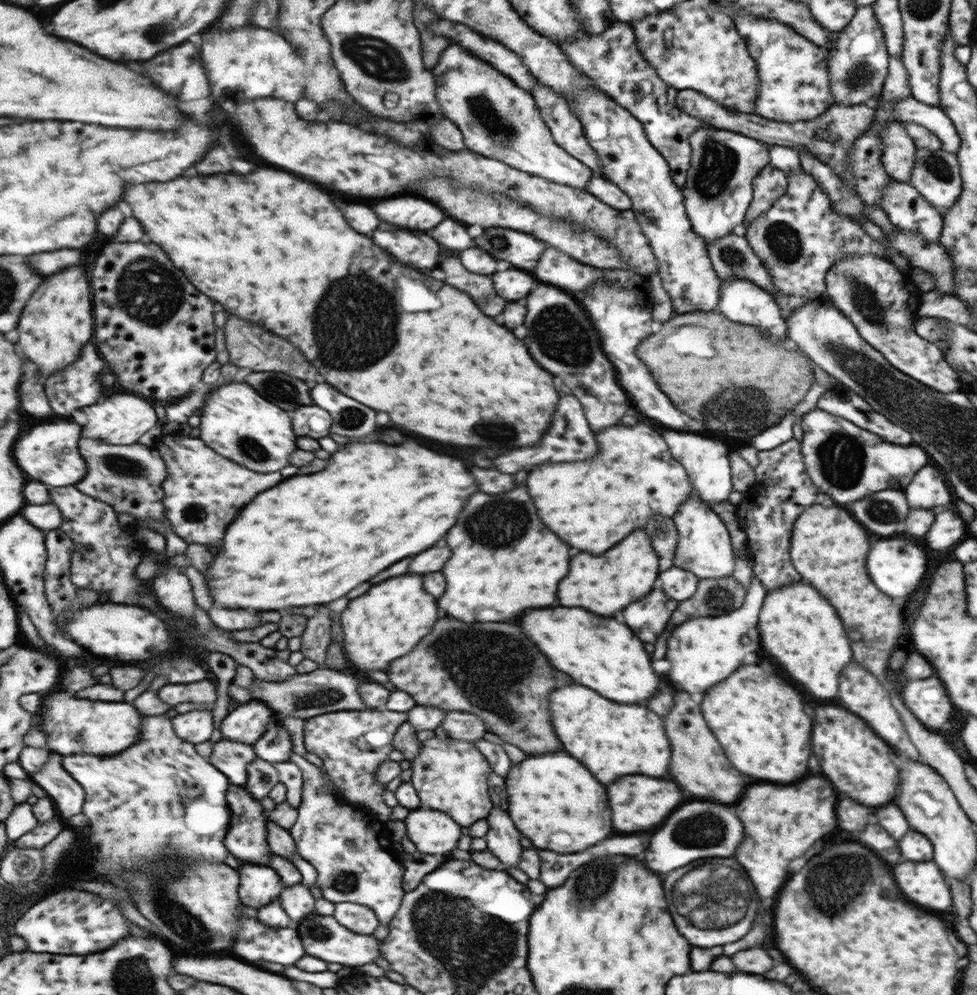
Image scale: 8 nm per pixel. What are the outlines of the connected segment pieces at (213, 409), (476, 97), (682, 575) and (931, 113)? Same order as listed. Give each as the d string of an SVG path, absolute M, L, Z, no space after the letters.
M231 381L215 388L211 396L207 396L205 406L201 410L199 424L200 437L219 454L227 456L249 470L255 472L279 472L291 464L291 454L297 450L297 434L293 432L293 422L289 412L283 412L279 406L267 402L266 398L259 396L255 388L251 388L247 382Z
M453 41L441 50L430 71L439 88L435 90L435 101L439 102L443 116L460 130L467 150L498 159L537 178L585 190L593 172L554 141L529 92Z
M667 565L659 574L661 590L667 594L667 598L677 602L687 600L695 592L698 579L692 572L671 565Z
M909 95L893 101L891 114L898 123L913 122L926 127L942 142L942 151L956 153L961 145L953 123L938 106L929 106Z

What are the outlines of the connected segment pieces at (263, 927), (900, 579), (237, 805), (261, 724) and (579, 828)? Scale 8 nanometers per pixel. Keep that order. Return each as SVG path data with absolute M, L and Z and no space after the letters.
M246 907L239 917L239 946L235 946L235 952L247 962L257 965L263 960L291 966L308 955L297 928L271 928L259 920L256 911Z
M877 540L871 544L871 554L867 554L867 570L871 570L871 578L875 578L875 586L879 586L883 594L891 598L905 596L917 586L917 582L925 574L925 552L907 540Z
M231 784L227 794L227 801L231 807L231 828L227 832L226 845L230 853L240 862L253 865L269 865L273 858L273 849L269 845L269 827L267 827L268 811L261 806L259 799L255 799L245 787Z
M254 698L247 702L247 704L239 704L239 706L233 709L222 721L220 726L222 739L254 745L261 739L262 735L267 732L274 712L275 711L266 702Z
M565 752L525 758L517 766L511 766L505 786L509 818L535 848L571 854L613 834L605 786Z

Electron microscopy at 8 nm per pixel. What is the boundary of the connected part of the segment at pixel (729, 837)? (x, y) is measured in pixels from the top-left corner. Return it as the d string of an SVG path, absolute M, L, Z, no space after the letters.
M691 802L685 804L683 810L675 810L675 814L671 814L671 818L667 818L667 822L651 836L649 846L643 850L643 864L649 870L655 870L655 874L665 874L671 872L683 864L689 864L697 858L719 857L728 859L733 854L735 846L741 842L741 822L737 820L737 816L733 814L731 808L727 806L719 806L719 804L711 804L711 802Z

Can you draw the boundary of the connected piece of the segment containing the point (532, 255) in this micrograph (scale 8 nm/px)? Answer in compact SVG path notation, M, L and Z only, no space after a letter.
M487 228L475 240L475 246L487 250L487 254L495 254L495 258L509 262L513 268L531 270L545 248L543 242L515 230L505 228Z

